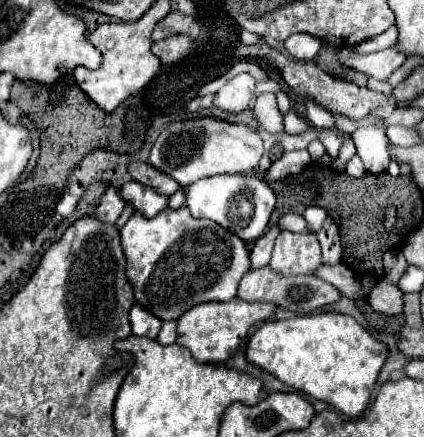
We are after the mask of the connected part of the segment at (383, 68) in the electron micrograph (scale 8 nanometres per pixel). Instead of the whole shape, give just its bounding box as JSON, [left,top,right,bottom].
[338,47,406,81]

